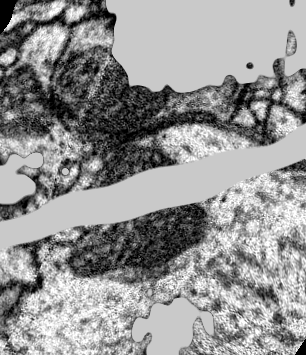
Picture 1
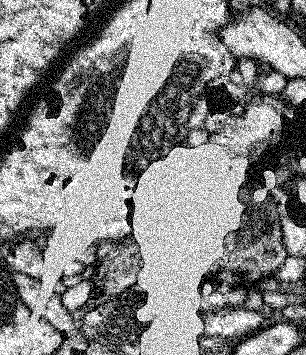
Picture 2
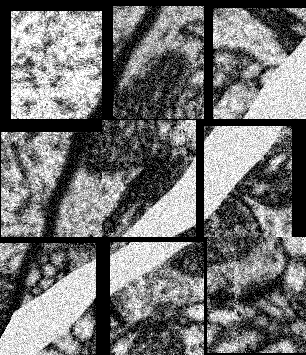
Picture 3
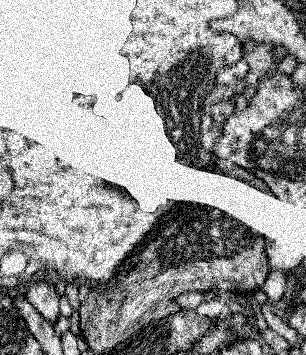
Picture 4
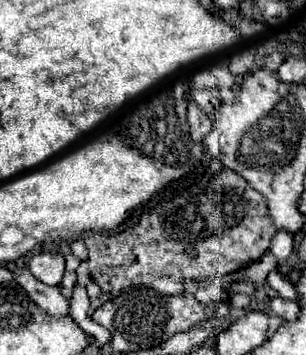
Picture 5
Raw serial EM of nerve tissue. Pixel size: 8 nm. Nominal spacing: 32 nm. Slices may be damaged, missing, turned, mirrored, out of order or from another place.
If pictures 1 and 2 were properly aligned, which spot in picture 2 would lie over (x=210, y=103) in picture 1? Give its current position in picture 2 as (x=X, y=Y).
(x=125, y=252)

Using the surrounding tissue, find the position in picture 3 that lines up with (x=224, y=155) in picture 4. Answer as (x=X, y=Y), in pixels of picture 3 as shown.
(x=180, y=144)

